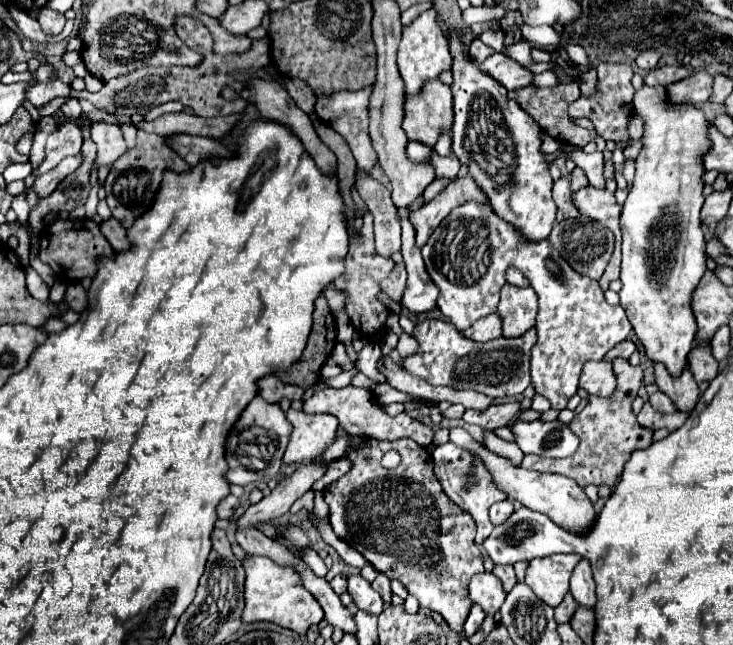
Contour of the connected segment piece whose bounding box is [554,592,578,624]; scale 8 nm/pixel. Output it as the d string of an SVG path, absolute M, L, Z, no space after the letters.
M568 592L566 596L564 596L564 600L562 600L562 604L558 606L558 608L554 608L554 620L558 622L558 624L562 624L562 622L570 622L570 616L574 614L574 608L578 608L578 602L572 598L572 594Z

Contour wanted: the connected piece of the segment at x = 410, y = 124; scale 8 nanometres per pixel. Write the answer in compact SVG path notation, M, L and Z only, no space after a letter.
M430 80L430 84L422 88L422 96L408 96L402 122L408 140L434 148L438 138L452 130L452 104L454 98L450 86L442 84L440 80Z

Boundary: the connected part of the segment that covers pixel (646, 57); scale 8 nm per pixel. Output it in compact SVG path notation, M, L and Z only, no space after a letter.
M642 52L642 54L636 58L636 64L638 64L642 70L654 70L658 58L660 58L658 52Z

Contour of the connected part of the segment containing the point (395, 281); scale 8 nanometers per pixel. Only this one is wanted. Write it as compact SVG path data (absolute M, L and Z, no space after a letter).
M396 264L394 272L382 282L382 292L386 292L394 302L400 302L404 290L406 290L406 268L404 264Z

